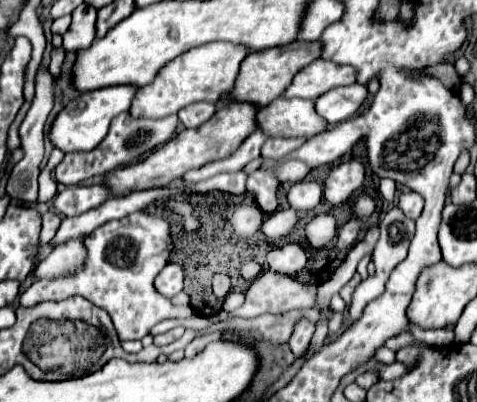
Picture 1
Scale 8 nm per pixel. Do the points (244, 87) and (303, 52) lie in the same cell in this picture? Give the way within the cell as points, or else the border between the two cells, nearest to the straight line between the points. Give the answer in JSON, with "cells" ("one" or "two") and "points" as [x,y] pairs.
{"cells":"one","points":[[249,80]]}

